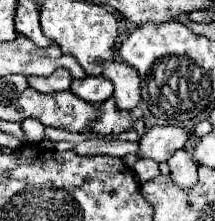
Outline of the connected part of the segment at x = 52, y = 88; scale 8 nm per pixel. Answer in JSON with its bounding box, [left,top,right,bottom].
[27,68,71,94]

